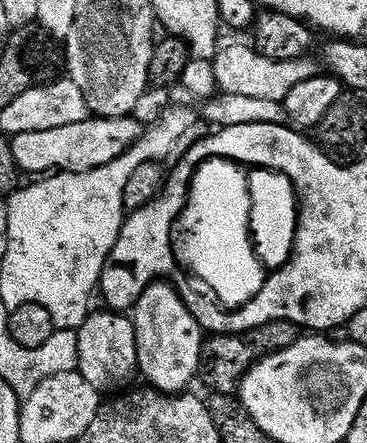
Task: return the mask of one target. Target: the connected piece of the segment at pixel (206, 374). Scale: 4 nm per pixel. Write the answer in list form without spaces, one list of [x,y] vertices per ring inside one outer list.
[[[269,321],[263,327],[250,329],[246,334],[216,334],[210,336],[203,345],[199,379],[215,391],[214,394],[231,395],[236,392],[246,370],[262,358],[276,353],[279,349],[293,346],[301,336],[300,326],[290,321]]]

